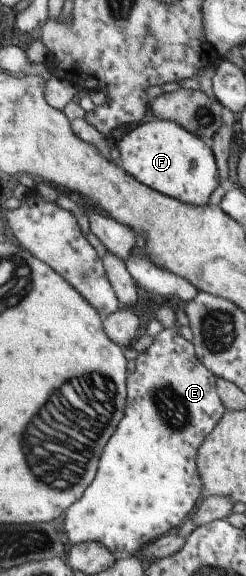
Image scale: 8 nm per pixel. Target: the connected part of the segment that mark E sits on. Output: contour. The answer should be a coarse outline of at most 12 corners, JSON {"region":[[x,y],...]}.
{"region":[[178,322],[67,512],[69,545],[138,556],[200,505],[226,415]]}

